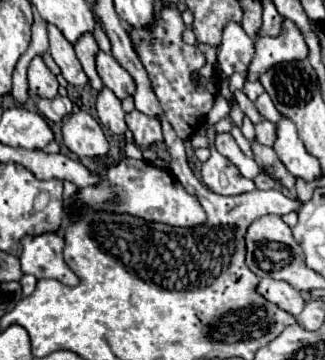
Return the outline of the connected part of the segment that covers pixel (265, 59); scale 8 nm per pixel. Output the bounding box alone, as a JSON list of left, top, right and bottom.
[248,21,308,81]

